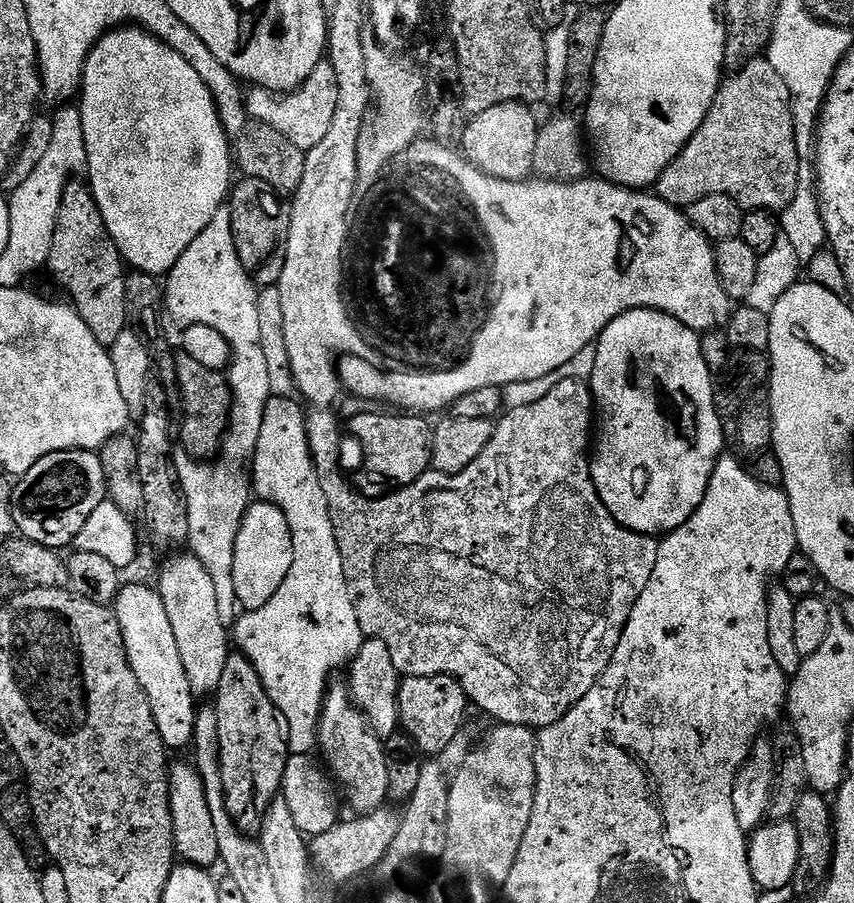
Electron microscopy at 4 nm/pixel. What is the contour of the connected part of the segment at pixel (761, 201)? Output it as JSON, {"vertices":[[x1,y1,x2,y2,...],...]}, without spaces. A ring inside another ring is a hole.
{"vertices":[[767,58,741,64,716,91,714,102,694,138,666,166,654,185,655,195,675,208,686,210,698,198,726,194,738,206,753,212,783,212,800,185,800,155,794,138,792,99,782,74]]}

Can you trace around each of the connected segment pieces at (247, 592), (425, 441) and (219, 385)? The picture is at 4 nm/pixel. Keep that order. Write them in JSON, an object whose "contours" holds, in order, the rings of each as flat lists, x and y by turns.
{"contours":[[[255,503,242,512,238,538,234,542,234,594,238,594,244,612,266,606,266,602,278,594,278,586,286,582,286,574,290,574,294,562,294,542,286,515,275,505]],[[358,414,350,428,364,451,364,480,376,490,410,487,432,466,432,429,420,414]],[[187,354,176,356,176,388,184,407,184,425,178,428,178,444,193,460,207,461,221,451,232,412,232,392,223,371,206,370]]]}

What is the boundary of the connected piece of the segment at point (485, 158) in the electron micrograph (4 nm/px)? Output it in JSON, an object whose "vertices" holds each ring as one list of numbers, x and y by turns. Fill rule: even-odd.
{"vertices":[[520,101,500,103,498,106,481,109,469,121,460,145,469,163,482,169,488,176,499,180,527,180,533,173,533,158,540,122,529,105]]}

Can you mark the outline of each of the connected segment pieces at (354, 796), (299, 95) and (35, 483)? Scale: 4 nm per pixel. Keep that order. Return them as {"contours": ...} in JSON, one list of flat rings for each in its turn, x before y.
{"contours":[[[329,683,328,690,324,693,324,705,320,711,318,748,321,753,324,751,323,763,342,792,344,787,344,792,352,803,352,812,370,813,389,799,390,774,386,770,388,759,381,737,376,735,364,713,356,707,347,683,336,683]],[[327,62,314,66,314,74,310,74,301,88,292,92,273,94,264,88,249,87,244,108,255,123,274,126,278,134,286,134,294,146,307,154,311,148,318,146,318,142,322,142,322,138,326,138,334,122,334,110,338,110,338,77,334,74,334,66]],[[72,448,69,452,55,452,30,466,25,476,15,481,12,490,12,517,16,523,16,531,30,542,38,542,47,548,64,550,64,547,75,541,78,530,86,526,90,514,98,510,98,506,106,498,104,471,99,455,95,451]]]}

